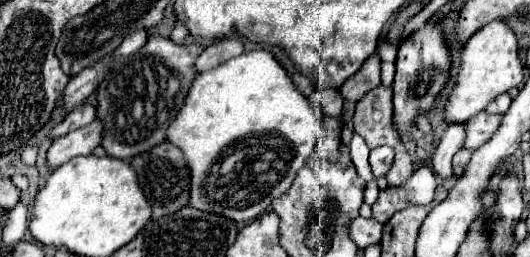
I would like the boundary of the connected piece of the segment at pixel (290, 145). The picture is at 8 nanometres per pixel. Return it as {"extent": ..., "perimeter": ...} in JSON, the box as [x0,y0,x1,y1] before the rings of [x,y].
{"extent":[168,48,326,222],"perimeter":[[[264,48],[248,50],[198,74],[196,84],[192,84],[192,90],[188,92],[188,100],[184,100],[180,114],[176,114],[176,122],[172,122],[172,130],[168,130],[168,140],[184,150],[184,158],[188,158],[192,170],[190,206],[224,214],[236,222],[254,220],[264,214],[270,208],[270,202],[292,186],[296,172],[304,166],[316,144],[326,140],[322,120],[322,112],[312,106],[296,88],[286,68]]]}

